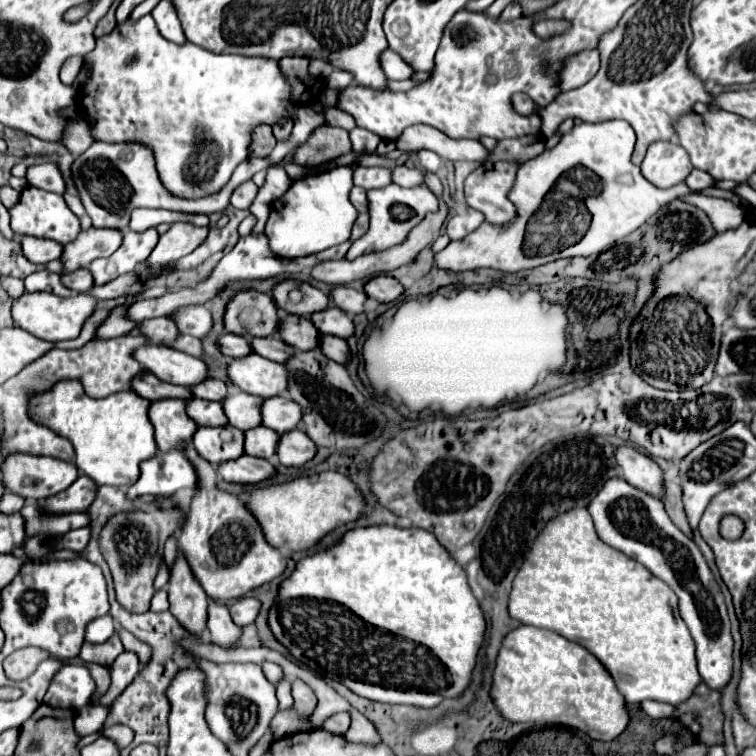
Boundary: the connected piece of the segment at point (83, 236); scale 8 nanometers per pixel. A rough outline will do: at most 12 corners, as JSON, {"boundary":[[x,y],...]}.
{"boundary":[[116,229],[82,231],[64,245],[64,271],[110,257],[122,243]]}

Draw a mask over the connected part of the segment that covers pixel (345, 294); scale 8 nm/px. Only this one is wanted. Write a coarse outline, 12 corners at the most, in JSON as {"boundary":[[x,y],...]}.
{"boundary":[[336,287],[330,297],[348,315],[364,313],[368,295]]}

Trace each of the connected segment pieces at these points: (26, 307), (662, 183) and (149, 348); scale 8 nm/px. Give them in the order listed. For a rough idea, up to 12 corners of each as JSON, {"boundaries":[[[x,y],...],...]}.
{"boundaries":[[[38,291],[12,305],[18,327],[40,339],[76,339],[98,301]],[[670,141],[652,143],[642,175],[658,189],[684,183],[688,153]],[[146,345],[134,357],[172,385],[194,387],[208,377],[202,359]]]}

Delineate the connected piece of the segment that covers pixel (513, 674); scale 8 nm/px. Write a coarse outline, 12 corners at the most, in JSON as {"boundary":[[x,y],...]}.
{"boundary":[[550,629],[506,635],[490,695],[508,721],[612,741],[608,669]]}

